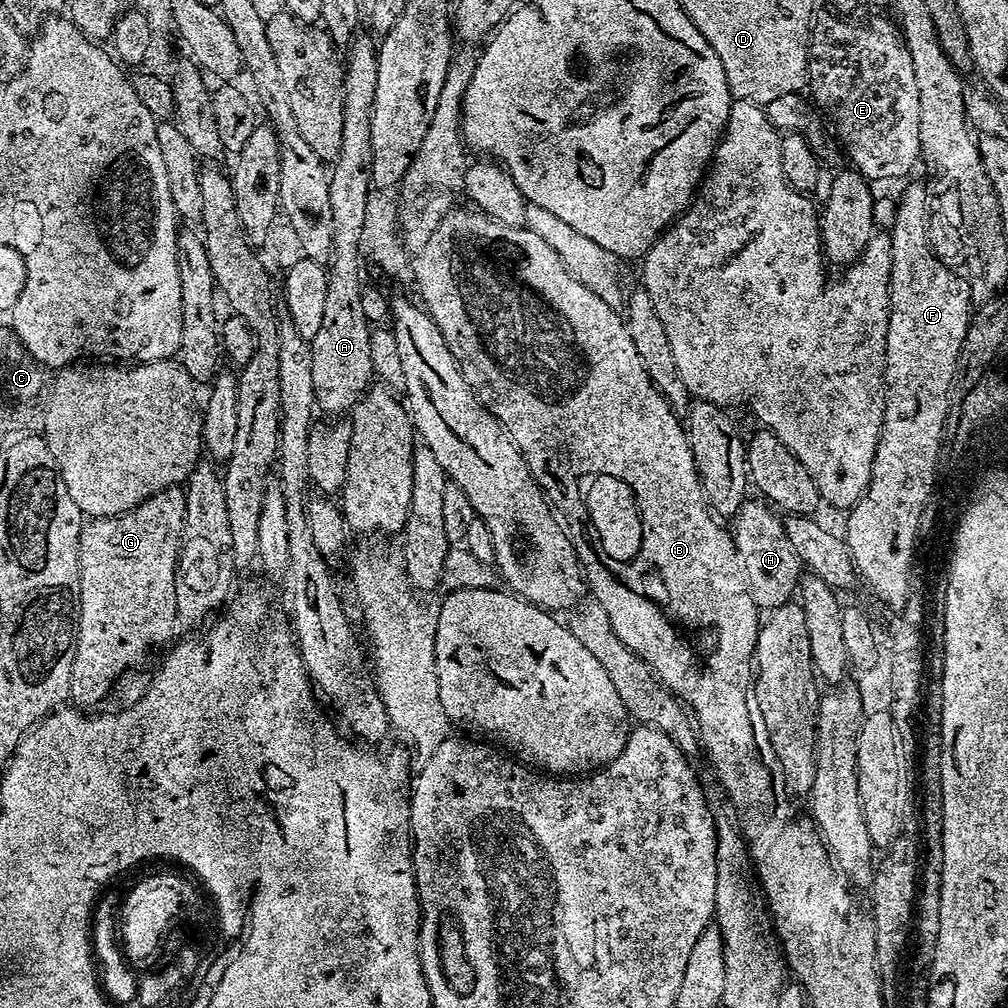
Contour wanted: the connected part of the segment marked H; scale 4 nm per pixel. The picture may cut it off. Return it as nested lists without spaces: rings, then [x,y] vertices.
[[[745,498],[736,515],[731,517],[730,535],[746,566],[746,578],[750,582],[757,608],[771,610],[789,603],[797,595],[797,584],[802,577],[802,561],[786,534],[781,513],[771,503],[755,499]]]

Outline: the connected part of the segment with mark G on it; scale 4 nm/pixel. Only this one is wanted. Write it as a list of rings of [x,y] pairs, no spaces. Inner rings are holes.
[[[167,486],[157,492],[147,496],[146,499],[140,504],[135,504],[128,512],[120,512],[117,516],[98,516],[89,519],[87,523],[80,529],[80,537],[78,538],[78,578],[80,579],[80,591],[78,593],[78,611],[76,614],[76,642],[72,649],[72,673],[70,674],[70,682],[68,683],[68,692],[73,696],[75,703],[80,706],[88,706],[84,704],[96,704],[108,691],[112,688],[112,683],[123,674],[127,668],[136,668],[144,660],[144,655],[151,650],[155,644],[160,644],[172,632],[172,627],[177,627],[178,621],[176,619],[176,558],[180,554],[180,535],[182,534],[182,526],[184,525],[184,515],[186,514],[186,498],[184,497],[185,489],[180,486]]]

